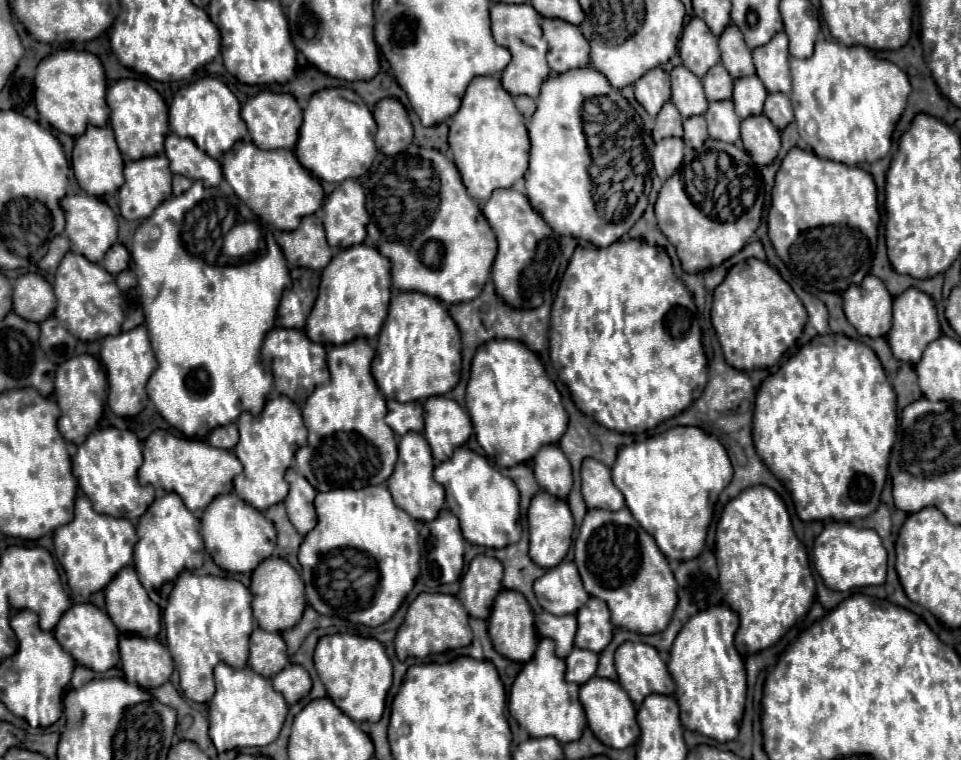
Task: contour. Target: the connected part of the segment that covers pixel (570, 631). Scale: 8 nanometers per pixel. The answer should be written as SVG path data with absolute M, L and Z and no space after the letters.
M541 612L535 616L535 628L539 636L553 638L557 644L557 656L565 658L573 648L573 638L577 632L577 620L573 614L555 616L549 612Z

